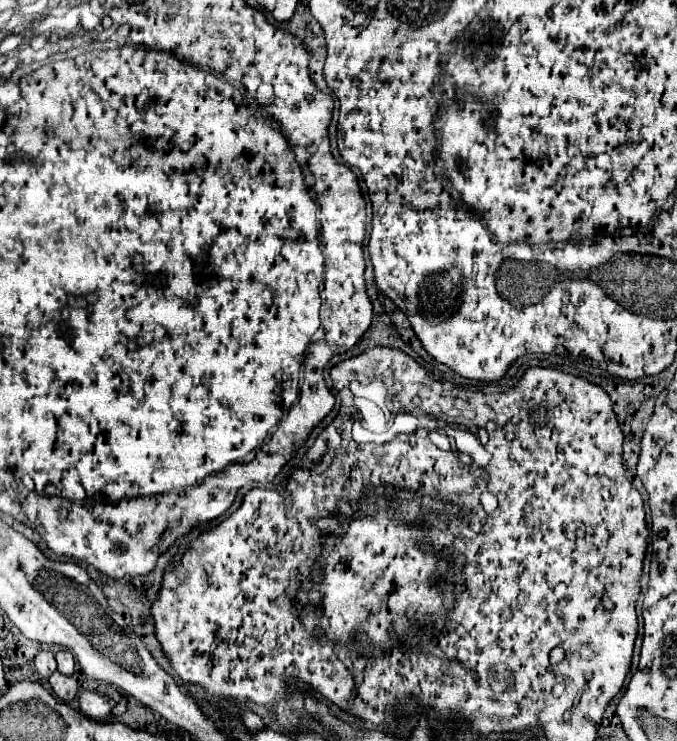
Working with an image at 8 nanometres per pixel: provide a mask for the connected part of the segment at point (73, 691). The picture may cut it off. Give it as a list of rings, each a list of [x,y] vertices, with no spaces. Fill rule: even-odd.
[[[54,671],[48,681],[52,685],[54,695],[60,697],[62,701],[72,701],[78,695],[78,681],[74,677],[68,677],[68,675]]]

